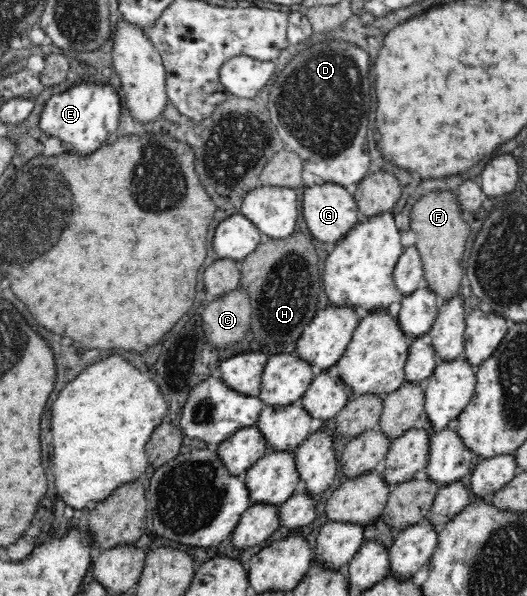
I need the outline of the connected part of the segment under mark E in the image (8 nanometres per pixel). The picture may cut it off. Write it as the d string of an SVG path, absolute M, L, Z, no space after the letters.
M86 79L80 85L74 85L48 99L40 116L40 129L48 138L56 137L62 141L66 152L90 155L104 143L110 145L120 121L120 109L120 96L111 85L92 84Z

